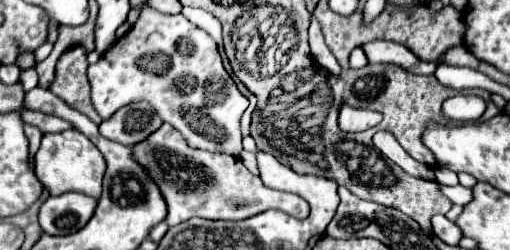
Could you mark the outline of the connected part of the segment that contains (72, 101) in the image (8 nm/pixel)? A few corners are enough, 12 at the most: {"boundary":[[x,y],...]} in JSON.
{"boundary":[[82,48],[64,52],[50,90],[94,124],[88,60]]}

